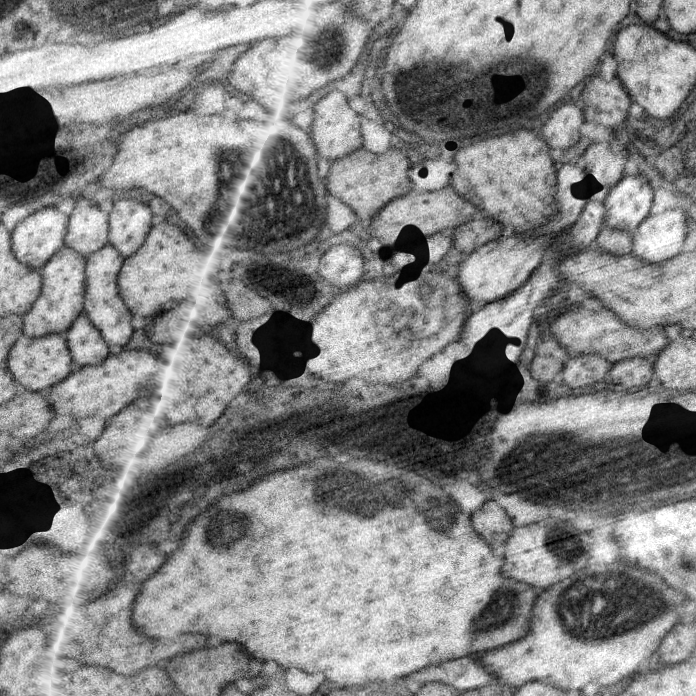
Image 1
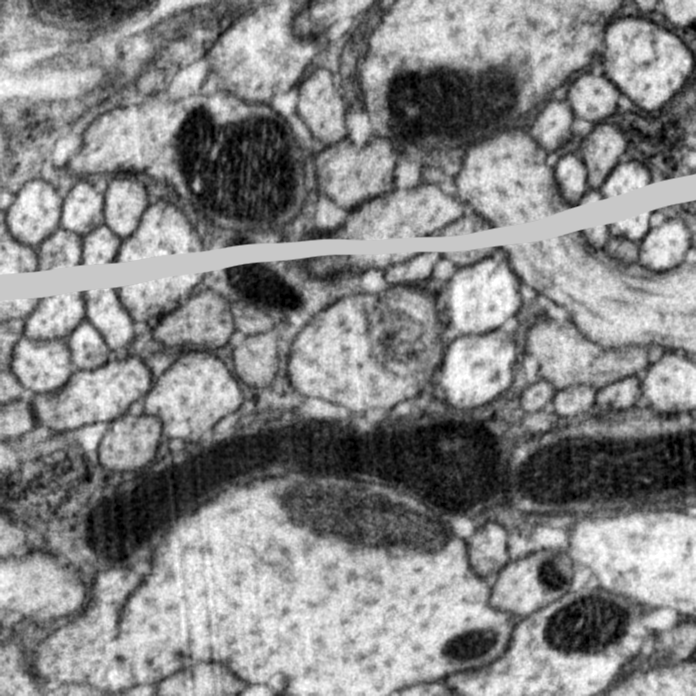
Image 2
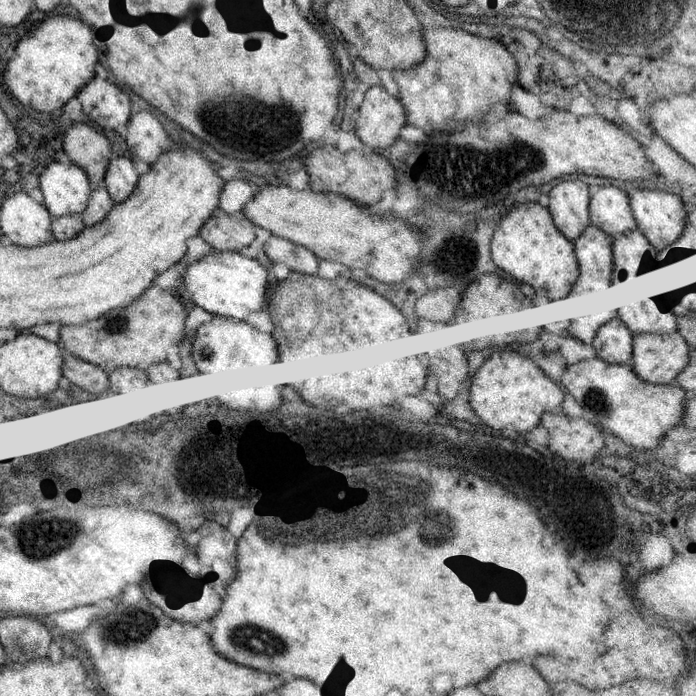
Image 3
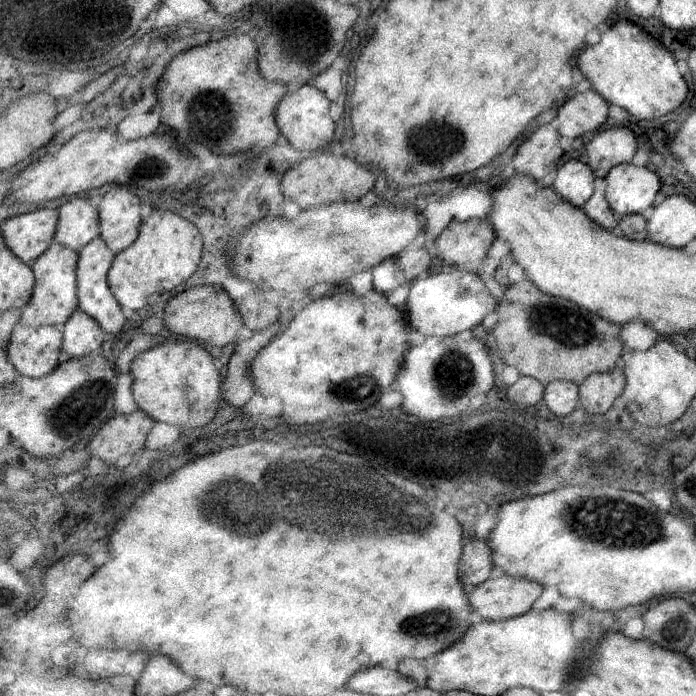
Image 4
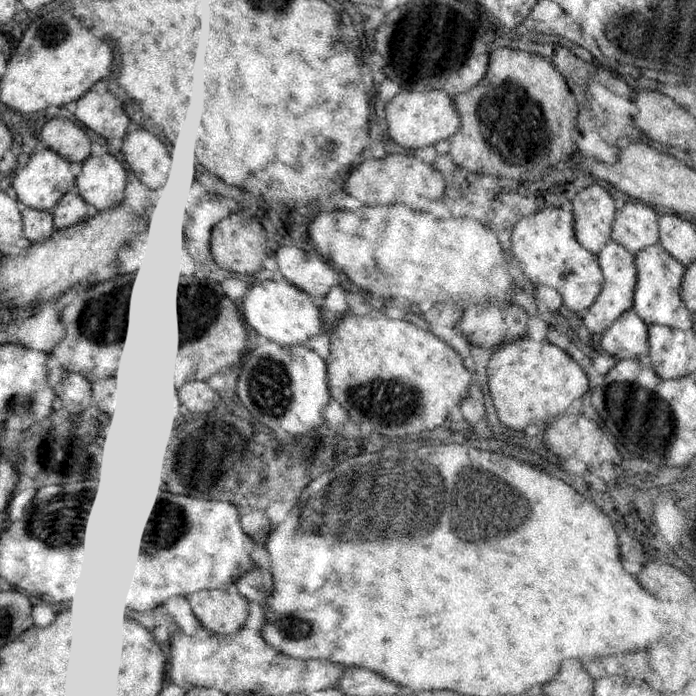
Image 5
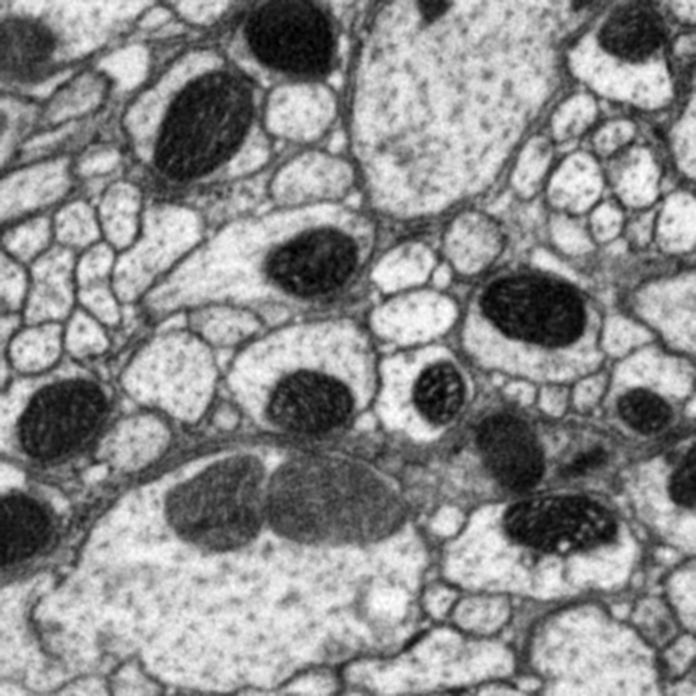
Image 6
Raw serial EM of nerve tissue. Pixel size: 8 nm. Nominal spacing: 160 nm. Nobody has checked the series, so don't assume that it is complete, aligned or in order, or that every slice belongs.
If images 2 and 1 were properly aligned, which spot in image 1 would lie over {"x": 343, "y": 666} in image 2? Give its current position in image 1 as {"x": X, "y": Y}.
{"x": 342, "y": 644}

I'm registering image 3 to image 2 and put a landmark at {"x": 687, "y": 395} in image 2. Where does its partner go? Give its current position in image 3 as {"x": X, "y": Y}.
{"x": 7, "y": 370}

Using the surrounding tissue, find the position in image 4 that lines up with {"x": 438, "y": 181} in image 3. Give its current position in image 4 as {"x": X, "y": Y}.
{"x": 255, "y": 187}

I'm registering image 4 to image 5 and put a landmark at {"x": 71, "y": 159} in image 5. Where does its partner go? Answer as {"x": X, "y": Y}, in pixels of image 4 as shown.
{"x": 607, "y": 161}

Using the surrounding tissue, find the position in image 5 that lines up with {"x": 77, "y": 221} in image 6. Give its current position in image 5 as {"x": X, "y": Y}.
{"x": 633, "y": 223}

